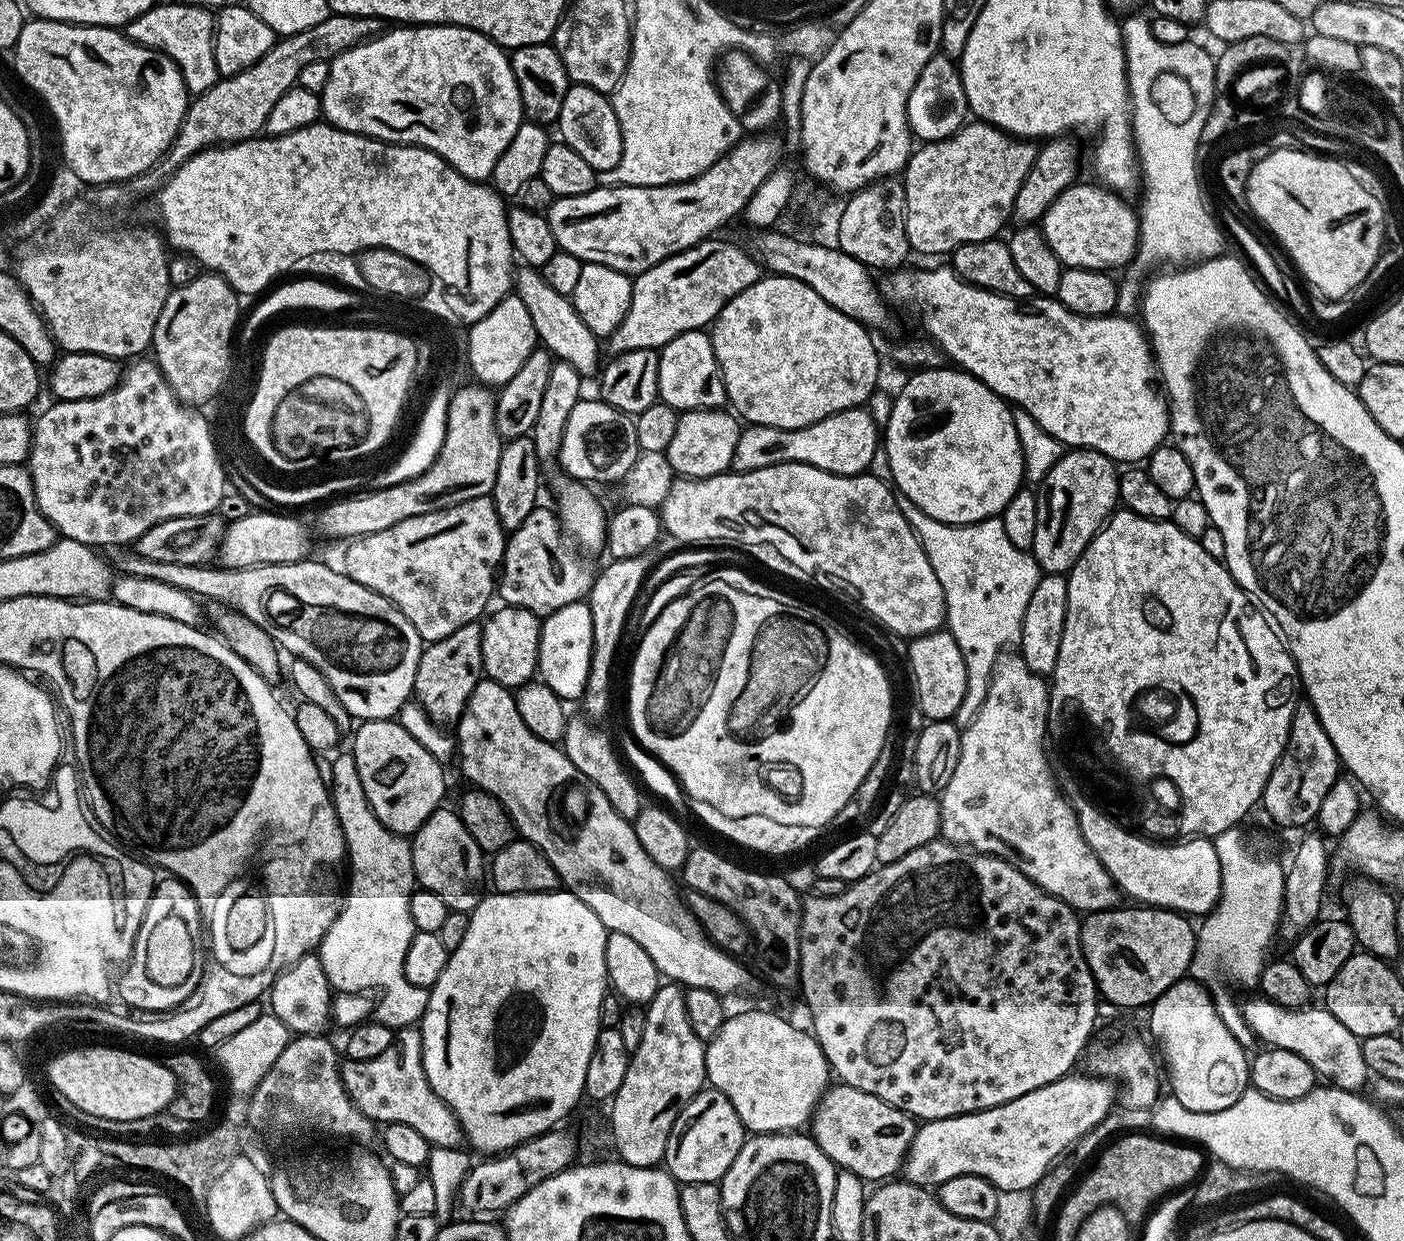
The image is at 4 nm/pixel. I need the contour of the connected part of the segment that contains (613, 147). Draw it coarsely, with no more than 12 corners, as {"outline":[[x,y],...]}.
{"outline":[[572,84],[559,139],[597,174],[618,166],[622,130],[611,99]]}

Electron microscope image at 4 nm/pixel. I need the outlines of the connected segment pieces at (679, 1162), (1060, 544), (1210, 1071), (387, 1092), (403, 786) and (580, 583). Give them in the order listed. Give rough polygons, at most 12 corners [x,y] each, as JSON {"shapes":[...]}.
{"shapes":[[[708,1086],[678,1114],[662,1164],[715,1184],[745,1139],[730,1098]],[[1065,451],[1038,484],[1030,549],[1071,572],[1117,511],[1118,468]],[[1189,978],[1152,1001],[1167,1087],[1221,1112],[1249,1091],[1249,1053]],[[419,1027],[399,1029],[340,1077],[363,1116],[461,1147],[458,1118],[426,1078]],[[395,719],[350,751],[382,826],[411,838],[445,803],[441,761]],[[551,507],[530,510],[498,569],[505,605],[543,618],[592,589]]]}

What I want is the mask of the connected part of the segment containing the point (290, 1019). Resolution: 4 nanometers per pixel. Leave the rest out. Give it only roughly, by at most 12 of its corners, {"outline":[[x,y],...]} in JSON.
{"outline":[[319,955],[297,956],[267,993],[289,1033],[319,1036],[334,989]]}

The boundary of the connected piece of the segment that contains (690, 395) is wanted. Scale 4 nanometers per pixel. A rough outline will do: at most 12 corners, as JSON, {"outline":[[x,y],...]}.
{"outline":[[707,331],[659,349],[658,400],[677,412],[724,408]]}

